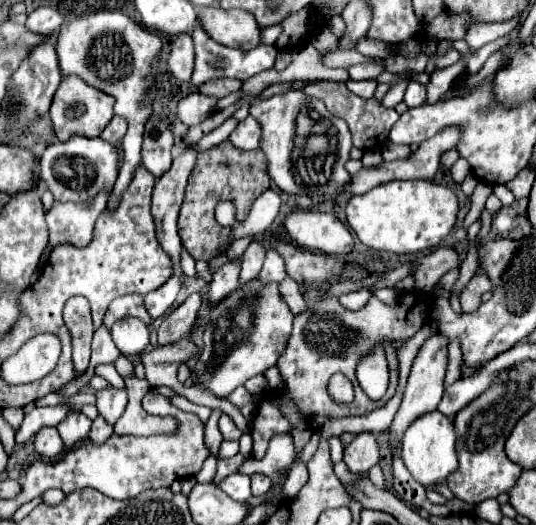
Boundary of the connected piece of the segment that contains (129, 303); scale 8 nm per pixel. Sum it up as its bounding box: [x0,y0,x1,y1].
[104,295,152,329]

